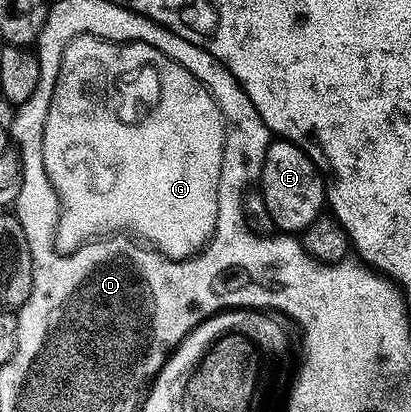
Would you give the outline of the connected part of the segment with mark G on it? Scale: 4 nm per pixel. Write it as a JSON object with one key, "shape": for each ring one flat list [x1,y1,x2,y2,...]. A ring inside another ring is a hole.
{"shape":[[98,39,83,40,76,42,71,46,73,52,84,51,84,59,74,56,73,52,67,51,62,55,60,61,60,69,56,77,56,85,52,93,52,101,48,109,48,121,44,125,44,149,43,161,44,169,48,173,48,177,52,181,52,185,58,190,59,205,63,212,68,211,90,211,90,223,86,223,82,227,82,231,86,237,102,237,107,233,113,232,115,229,126,229,122,227,147,227,150,230,149,242,153,244,157,250,161,251,167,259,188,259,191,255,200,251,203,245,209,243,210,236,214,233,214,226,216,225,216,217,218,216,218,178,220,178,220,169,222,168,222,157,224,153,224,145,226,144,226,132,228,124,222,114,222,110,218,107,218,100,210,94,210,91,203,86,202,82,194,79,192,75,186,75,186,71,178,71,178,67,174,67,174,63,166,63,166,59,162,59,162,55,158,55,158,51,150,51,150,47,110,47,110,43,98,43]]}

